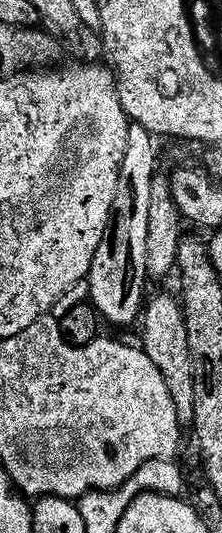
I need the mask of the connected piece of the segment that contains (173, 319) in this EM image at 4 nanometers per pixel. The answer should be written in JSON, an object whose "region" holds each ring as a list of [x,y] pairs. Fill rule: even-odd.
{"region":[[[161,293],[154,301],[152,298],[144,306],[145,330],[141,333],[139,345],[145,350],[151,363],[155,363],[155,367],[159,367],[159,371],[167,383],[167,389],[171,391],[171,399],[175,399],[182,422],[189,423],[192,422],[195,415],[195,367],[191,359],[185,310],[182,302],[176,296],[174,297],[169,293]]]}

